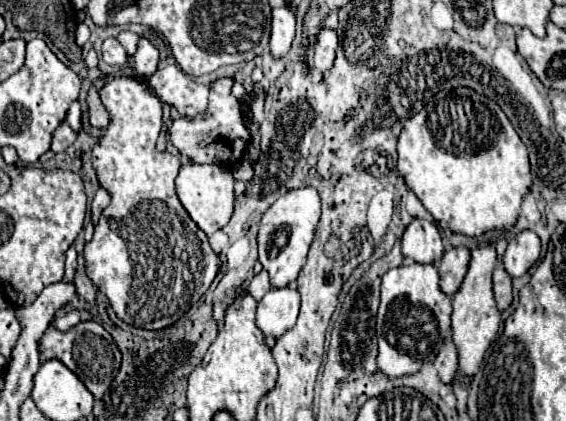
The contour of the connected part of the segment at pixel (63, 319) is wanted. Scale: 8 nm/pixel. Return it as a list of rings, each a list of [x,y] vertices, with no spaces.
[[[72,310],[67,313],[65,316],[61,316],[55,320],[55,326],[59,328],[59,330],[66,332],[69,328],[77,325],[81,321],[80,313],[78,310]]]

